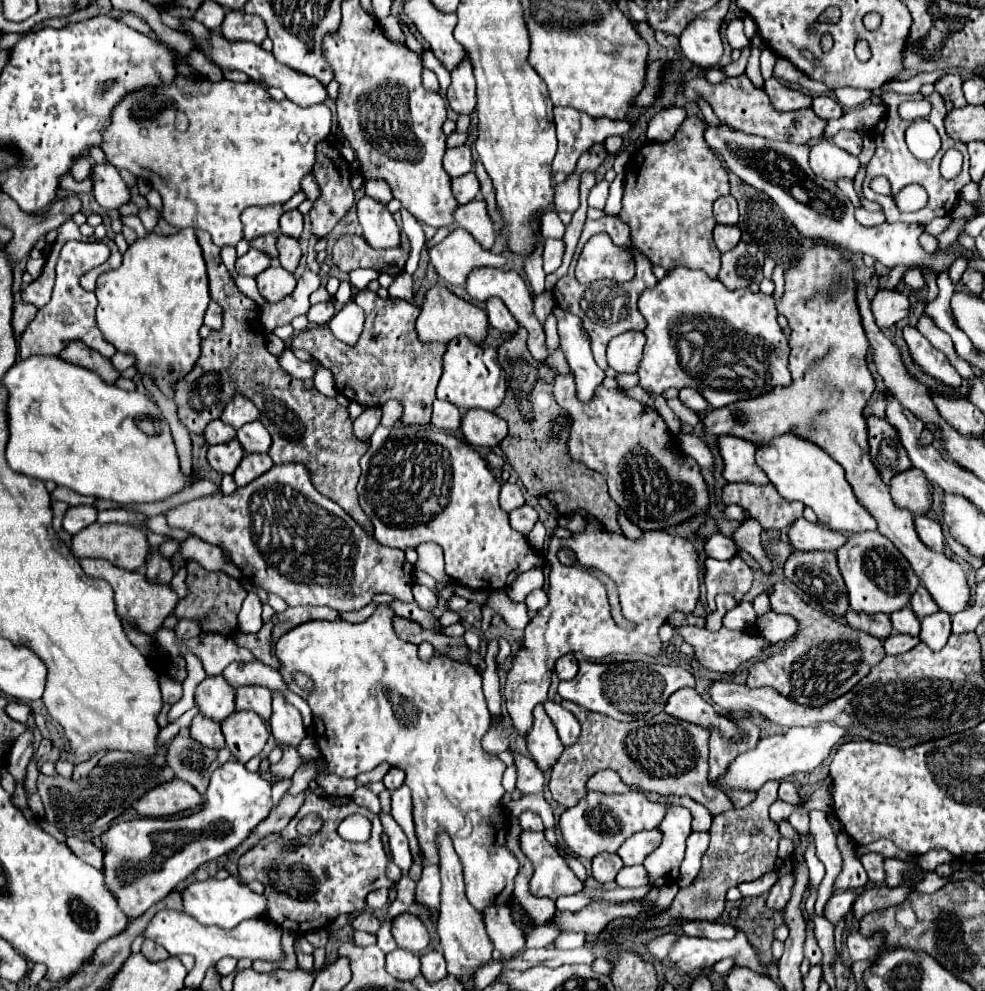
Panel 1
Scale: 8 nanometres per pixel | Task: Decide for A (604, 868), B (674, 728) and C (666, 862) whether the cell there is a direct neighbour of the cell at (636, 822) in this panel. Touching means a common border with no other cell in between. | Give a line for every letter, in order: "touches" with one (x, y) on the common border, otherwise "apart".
A: touches (603, 853)
B: touches (577, 802)
C: touches (662, 819)

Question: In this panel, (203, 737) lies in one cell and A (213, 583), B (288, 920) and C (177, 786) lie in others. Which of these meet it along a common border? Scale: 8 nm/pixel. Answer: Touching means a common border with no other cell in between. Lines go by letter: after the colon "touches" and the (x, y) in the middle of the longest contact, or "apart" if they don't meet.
A: apart
B: apart
C: apart

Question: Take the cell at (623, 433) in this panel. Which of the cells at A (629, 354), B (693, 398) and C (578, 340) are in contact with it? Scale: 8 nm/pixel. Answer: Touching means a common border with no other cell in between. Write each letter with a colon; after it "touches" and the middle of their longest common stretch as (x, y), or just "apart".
A: apart
B: apart
C: touches (575, 391)

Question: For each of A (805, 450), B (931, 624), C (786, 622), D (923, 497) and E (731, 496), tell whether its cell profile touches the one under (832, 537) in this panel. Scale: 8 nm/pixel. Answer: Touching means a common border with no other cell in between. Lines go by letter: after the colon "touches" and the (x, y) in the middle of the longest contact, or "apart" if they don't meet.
A: touches (830, 528)
B: apart
C: apart
D: apart
E: touches (794, 522)

